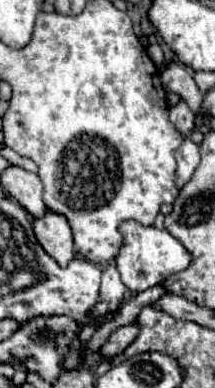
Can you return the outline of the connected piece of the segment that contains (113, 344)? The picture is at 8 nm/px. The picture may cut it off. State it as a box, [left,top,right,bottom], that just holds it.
[99,323,139,357]

